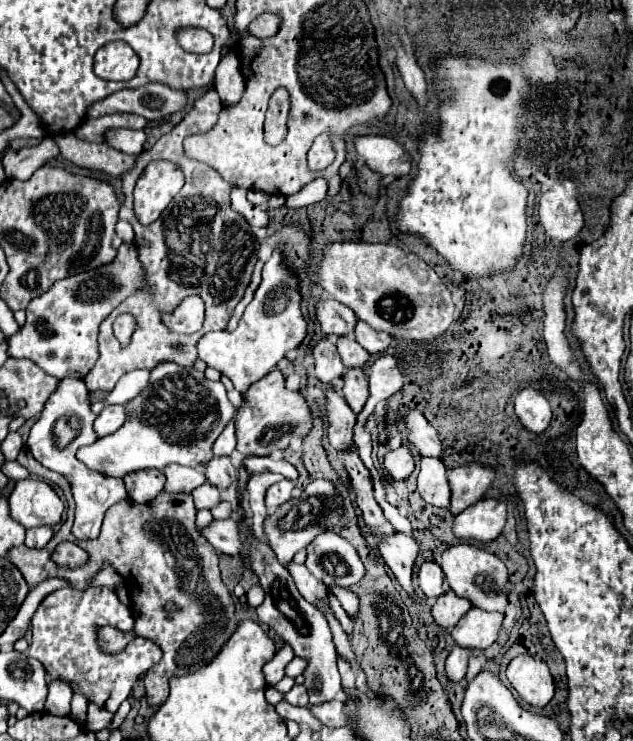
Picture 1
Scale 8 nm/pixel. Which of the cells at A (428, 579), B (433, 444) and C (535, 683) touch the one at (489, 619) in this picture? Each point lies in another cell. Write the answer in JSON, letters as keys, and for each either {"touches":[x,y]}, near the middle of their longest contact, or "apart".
{"A":"apart","B":"apart","C":"apart"}

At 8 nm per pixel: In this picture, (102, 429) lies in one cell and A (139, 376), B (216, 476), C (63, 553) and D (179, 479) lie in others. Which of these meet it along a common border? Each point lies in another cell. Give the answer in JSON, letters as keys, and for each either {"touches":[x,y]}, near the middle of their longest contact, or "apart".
{"A":{"touches":[114,404]},"B":"apart","C":"apart","D":"apart"}

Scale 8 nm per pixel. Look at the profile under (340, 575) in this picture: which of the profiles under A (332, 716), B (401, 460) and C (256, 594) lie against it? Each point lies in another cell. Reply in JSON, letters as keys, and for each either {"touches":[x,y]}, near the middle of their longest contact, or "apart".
{"A":"apart","B":"apart","C":"apart"}

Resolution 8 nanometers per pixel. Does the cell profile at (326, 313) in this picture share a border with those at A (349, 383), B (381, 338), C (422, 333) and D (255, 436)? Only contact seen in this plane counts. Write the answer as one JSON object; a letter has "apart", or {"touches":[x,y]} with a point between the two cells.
{"A":"apart","B":{"touches":[354,327]},"C":{"touches":[345,305]},"D":"apart"}

